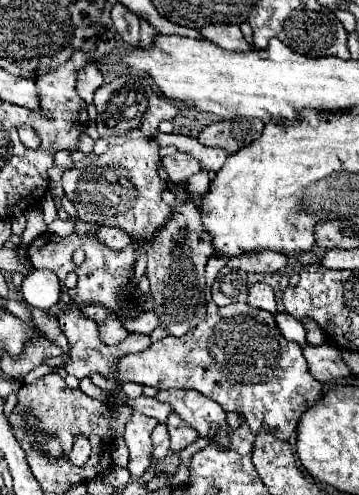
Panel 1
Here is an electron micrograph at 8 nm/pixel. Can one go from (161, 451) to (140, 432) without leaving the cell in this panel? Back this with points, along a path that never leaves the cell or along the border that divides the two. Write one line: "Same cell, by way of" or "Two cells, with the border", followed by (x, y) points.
Two cells, with the border (153, 461), (151, 458), (151, 434), (159, 424)

